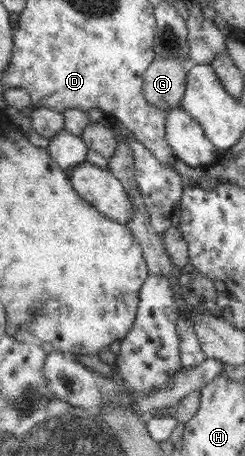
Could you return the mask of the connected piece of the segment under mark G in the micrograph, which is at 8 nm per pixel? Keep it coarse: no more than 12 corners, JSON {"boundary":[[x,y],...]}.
{"boundary":[[177,59],[152,60],[142,96],[178,107],[187,71]]}

